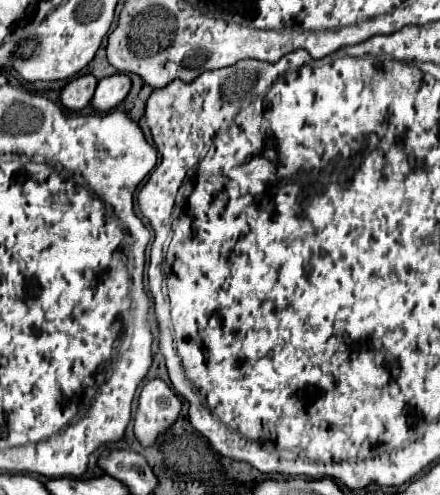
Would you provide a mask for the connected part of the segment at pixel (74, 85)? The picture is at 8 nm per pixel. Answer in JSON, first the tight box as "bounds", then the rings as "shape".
{"bounds":[62,75,98,111],"shape":[[[94,75],[74,77],[62,89],[62,105],[68,107],[68,109],[72,109],[72,111],[84,109],[92,101],[92,95],[96,91],[96,85],[98,85],[98,79]]]}

